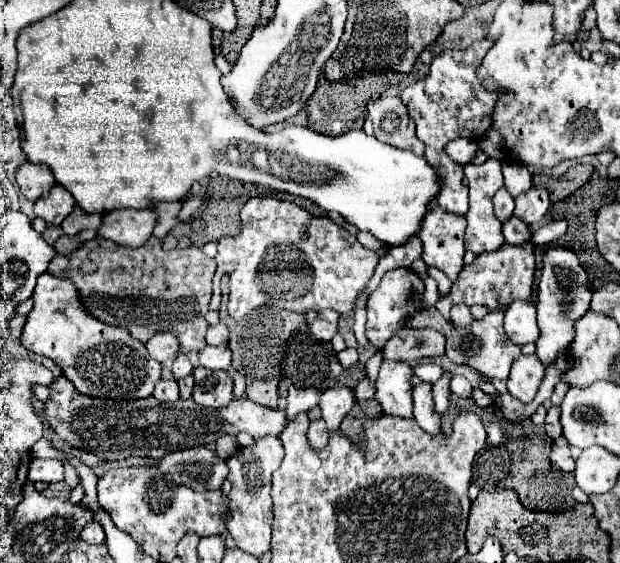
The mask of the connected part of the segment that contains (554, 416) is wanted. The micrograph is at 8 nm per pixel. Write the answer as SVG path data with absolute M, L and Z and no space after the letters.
M552 405L552 407L548 409L544 429L546 429L546 435L548 435L548 437L552 437L552 439L562 437L562 427L560 427L560 407Z

